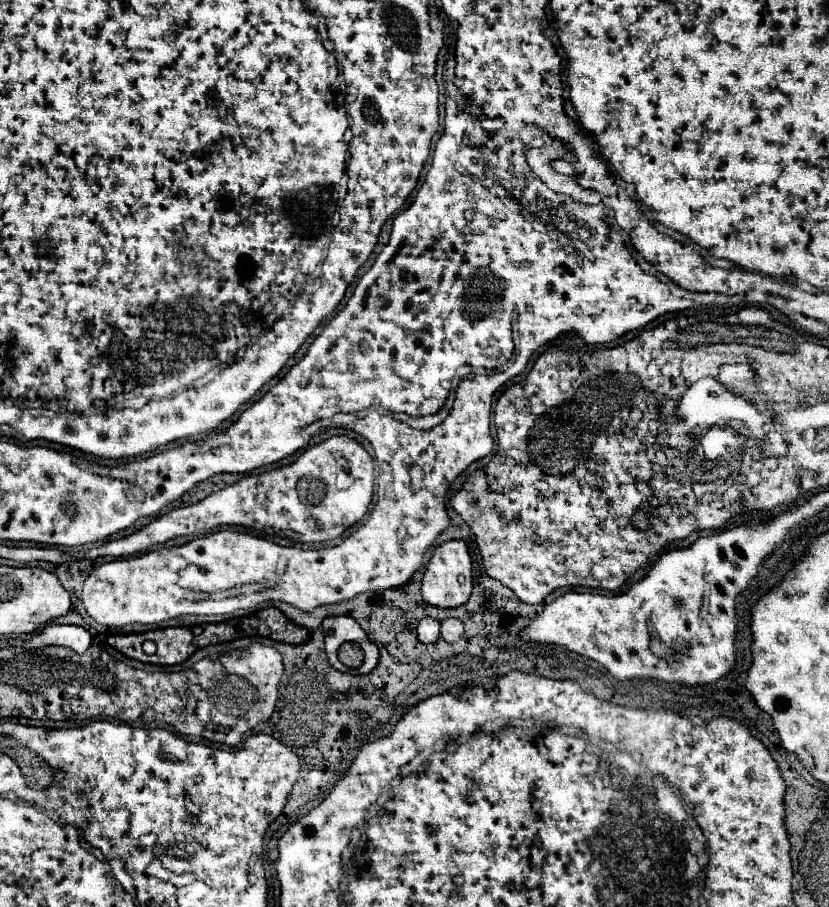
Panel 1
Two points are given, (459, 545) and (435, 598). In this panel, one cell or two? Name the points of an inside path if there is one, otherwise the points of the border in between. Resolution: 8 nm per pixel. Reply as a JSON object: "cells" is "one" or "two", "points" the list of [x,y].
{"cells":"one","points":[[446,550],[449,569]]}

